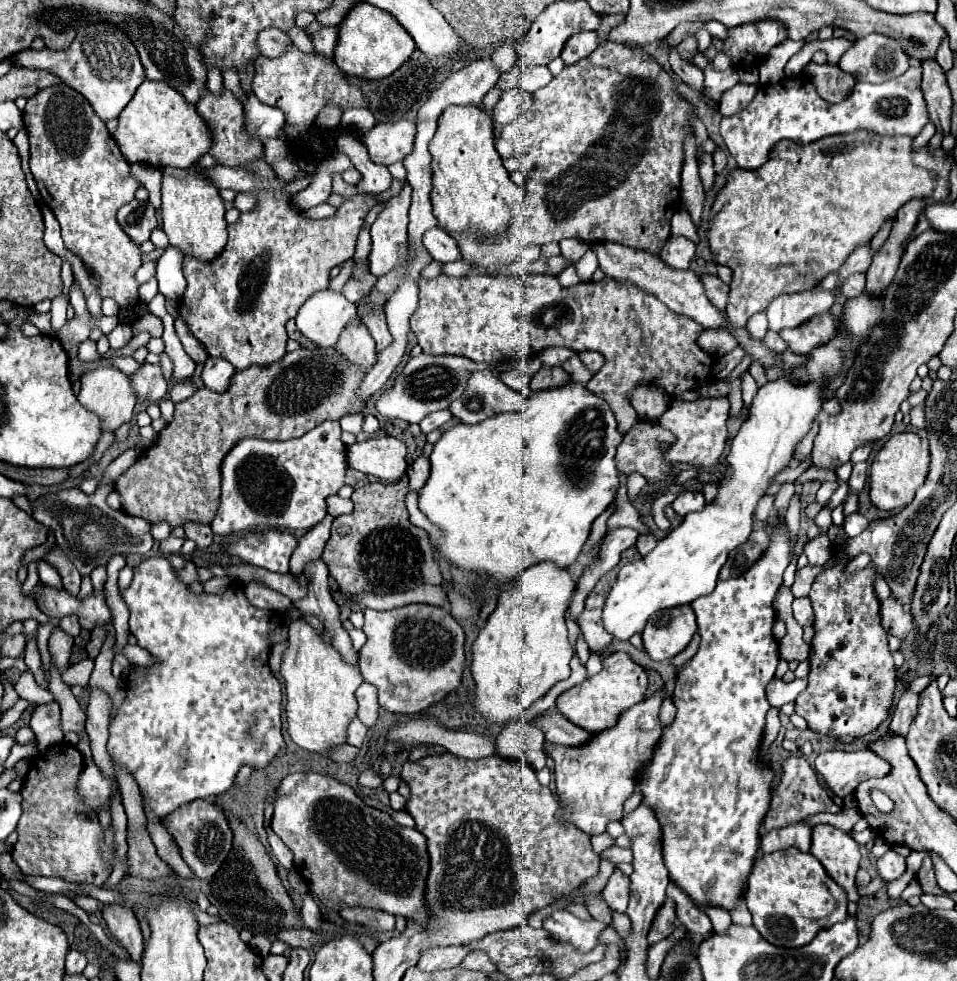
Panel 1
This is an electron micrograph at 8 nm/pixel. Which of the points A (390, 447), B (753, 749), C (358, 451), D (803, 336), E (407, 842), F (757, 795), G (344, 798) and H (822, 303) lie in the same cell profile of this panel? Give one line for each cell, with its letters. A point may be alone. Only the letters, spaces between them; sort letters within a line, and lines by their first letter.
A C
B F
D
E G
H

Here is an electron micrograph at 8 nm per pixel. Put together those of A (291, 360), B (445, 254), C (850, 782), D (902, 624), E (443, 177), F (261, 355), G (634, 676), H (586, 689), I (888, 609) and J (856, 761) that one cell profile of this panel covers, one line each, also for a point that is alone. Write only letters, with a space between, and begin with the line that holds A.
A
B
C J
D I
E
F
G H

